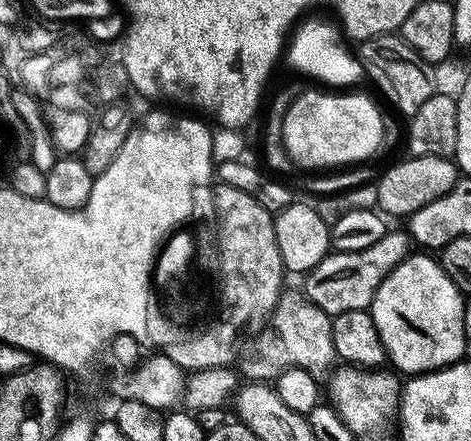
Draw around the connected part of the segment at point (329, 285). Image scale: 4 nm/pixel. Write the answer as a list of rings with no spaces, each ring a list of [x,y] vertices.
[[[389,229],[382,240],[378,240],[378,244],[370,244],[370,248],[362,252],[329,253],[327,258],[323,258],[314,269],[308,271],[303,279],[302,293],[322,312],[333,316],[342,312],[368,310],[382,280],[386,280],[386,276],[390,276],[392,269],[403,258],[407,258],[409,253],[410,239],[407,233],[403,229]]]

